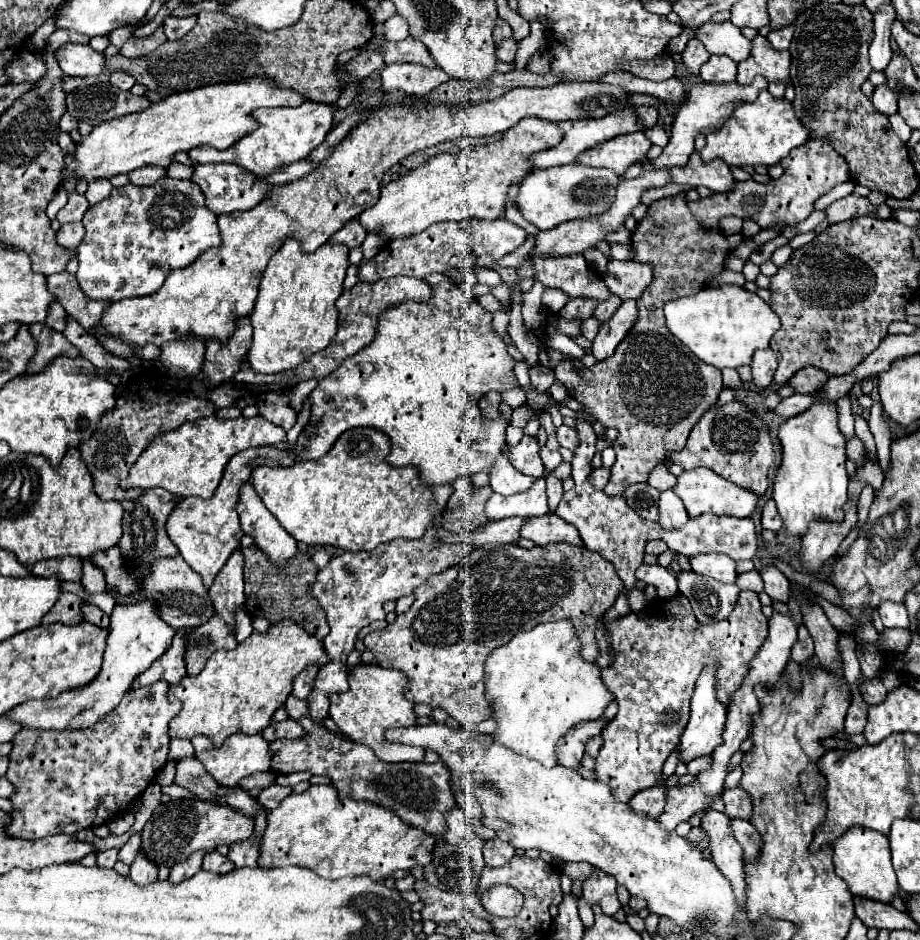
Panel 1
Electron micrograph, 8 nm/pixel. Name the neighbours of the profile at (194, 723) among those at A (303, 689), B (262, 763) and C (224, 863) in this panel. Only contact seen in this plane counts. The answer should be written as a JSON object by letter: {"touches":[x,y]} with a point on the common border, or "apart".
{"A":{"touches":[300,672]},"B":{"touches":[225,739]},"C":"apart"}

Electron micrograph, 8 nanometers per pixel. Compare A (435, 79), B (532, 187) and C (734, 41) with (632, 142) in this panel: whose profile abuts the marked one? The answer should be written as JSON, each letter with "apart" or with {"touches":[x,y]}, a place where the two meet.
{"A":"apart","B":{"touches":[598,167]},"C":"apart"}

